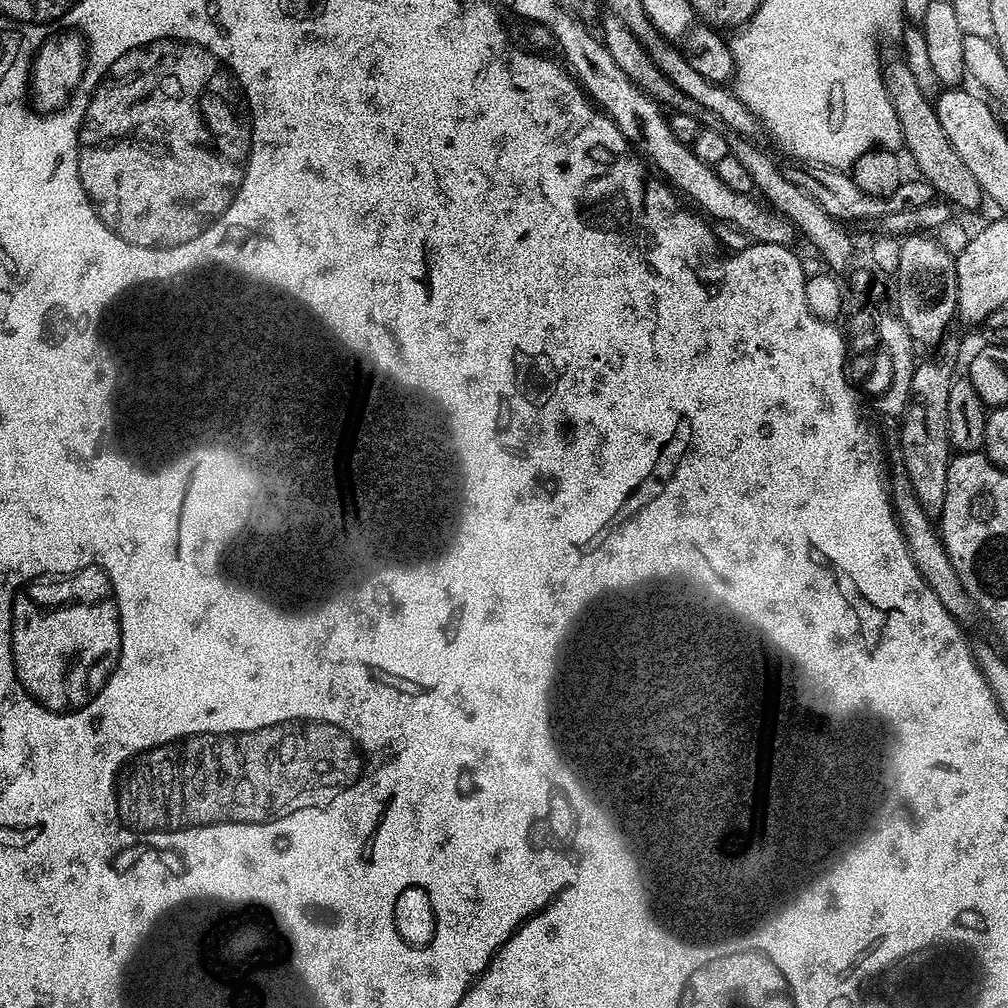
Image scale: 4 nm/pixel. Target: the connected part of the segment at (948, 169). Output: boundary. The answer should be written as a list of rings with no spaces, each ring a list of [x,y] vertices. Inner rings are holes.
[[[896,58],[883,65],[884,85],[888,91],[890,102],[894,106],[894,114],[898,114],[898,126],[902,130],[903,147],[908,148],[912,160],[921,177],[933,185],[945,201],[960,208],[976,208],[985,203],[986,197],[978,186],[978,178],[970,174],[970,166],[962,162],[958,150],[954,150],[950,138],[946,138],[946,130],[942,130],[942,122],[938,122],[935,103],[922,94],[917,81],[910,74],[907,62]],[[960,207],[960,208],[959,208]]]

